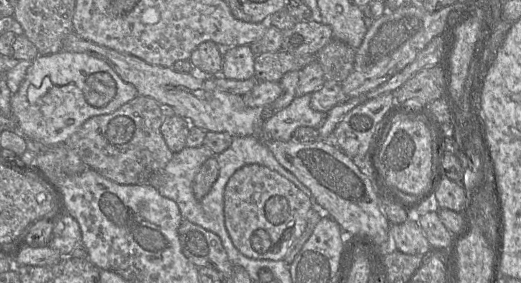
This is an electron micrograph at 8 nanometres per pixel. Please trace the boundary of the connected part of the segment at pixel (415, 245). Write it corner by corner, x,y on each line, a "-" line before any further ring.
417,219
390,226
391,247
410,255
426,255
432,249

